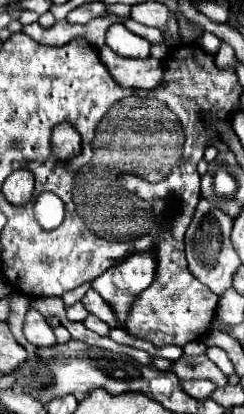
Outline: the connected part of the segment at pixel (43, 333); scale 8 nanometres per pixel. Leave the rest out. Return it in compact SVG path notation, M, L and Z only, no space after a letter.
M35 308L27 310L23 332L25 332L25 338L33 346L53 346L53 342L55 342L53 328L47 324L47 318L41 312L37 312Z

